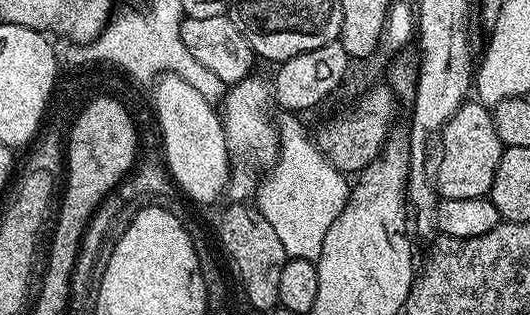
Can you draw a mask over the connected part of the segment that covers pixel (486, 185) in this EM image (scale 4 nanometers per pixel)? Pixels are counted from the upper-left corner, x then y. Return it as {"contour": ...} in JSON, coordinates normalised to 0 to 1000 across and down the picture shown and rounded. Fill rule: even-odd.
{"contour":[[[883,317],[862,343],[857,368],[836,400],[832,429],[836,489],[830,495],[828,530],[821,552],[821,600],[830,632],[847,635],[892,635],[894,629],[915,629],[926,613],[930,559],[938,559],[938,521],[951,483],[949,448],[938,432],[934,381],[925,346],[917,349],[904,324]]]}

